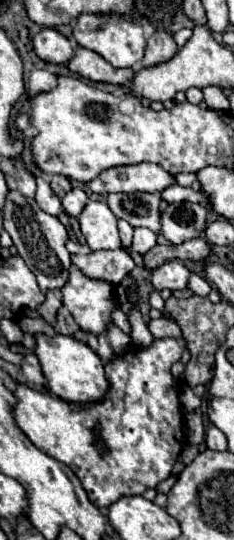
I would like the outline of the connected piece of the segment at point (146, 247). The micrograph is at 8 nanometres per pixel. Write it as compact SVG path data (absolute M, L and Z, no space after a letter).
M136 227L136 229L134 229L134 239L132 239L130 251L144 255L144 253L148 253L154 245L156 245L156 233L154 233L154 231L144 229L144 227Z

